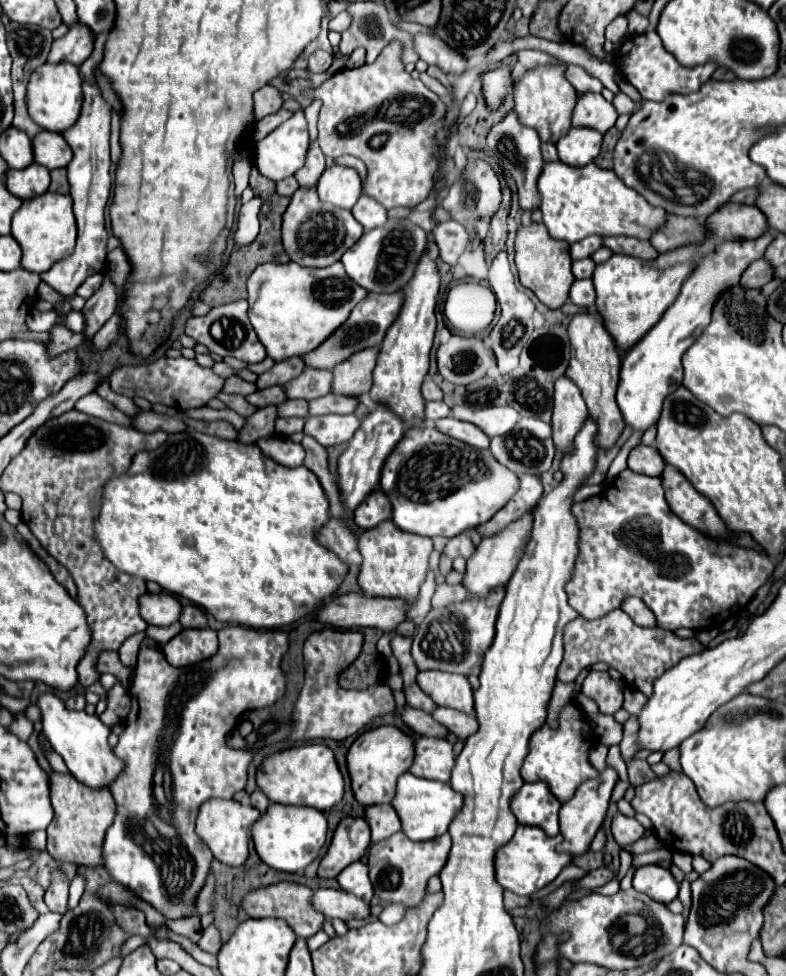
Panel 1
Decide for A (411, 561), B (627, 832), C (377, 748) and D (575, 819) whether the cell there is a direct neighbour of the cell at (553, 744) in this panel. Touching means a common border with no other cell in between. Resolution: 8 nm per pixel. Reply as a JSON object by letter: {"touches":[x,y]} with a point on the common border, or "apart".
{"A":"apart","B":"apart","C":"apart","D":{"touches":[580,786]}}

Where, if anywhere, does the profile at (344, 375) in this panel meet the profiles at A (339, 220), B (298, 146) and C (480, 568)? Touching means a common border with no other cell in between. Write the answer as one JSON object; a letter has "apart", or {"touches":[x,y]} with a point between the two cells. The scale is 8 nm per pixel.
{"A":"apart","B":"apart","C":"apart"}

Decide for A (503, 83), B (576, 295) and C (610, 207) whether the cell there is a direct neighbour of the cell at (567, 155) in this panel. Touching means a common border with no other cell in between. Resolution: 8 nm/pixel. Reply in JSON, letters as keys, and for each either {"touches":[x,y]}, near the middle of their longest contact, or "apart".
{"A":"apart","B":"apart","C":{"touches":[573,166]}}

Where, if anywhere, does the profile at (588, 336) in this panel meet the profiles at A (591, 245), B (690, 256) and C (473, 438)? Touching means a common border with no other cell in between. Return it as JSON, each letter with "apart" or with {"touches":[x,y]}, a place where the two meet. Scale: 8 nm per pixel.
{"A":"apart","B":{"touches":[608,332]},"C":"apart"}

